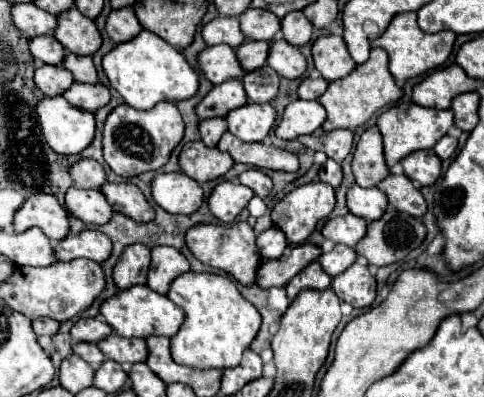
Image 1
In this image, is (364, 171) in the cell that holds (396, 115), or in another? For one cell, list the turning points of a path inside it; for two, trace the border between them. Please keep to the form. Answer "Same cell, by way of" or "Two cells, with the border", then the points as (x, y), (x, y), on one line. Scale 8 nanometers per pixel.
Two cells, with the border (376, 126), (379, 129), (381, 136), (383, 137), (385, 160), (387, 161), (387, 166), (389, 166), (390, 168)

